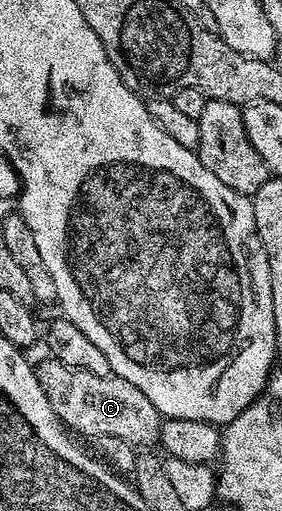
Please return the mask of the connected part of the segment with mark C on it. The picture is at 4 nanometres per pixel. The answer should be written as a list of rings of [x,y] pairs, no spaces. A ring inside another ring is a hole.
[[[45,358],[38,364],[36,377],[40,379],[54,414],[65,429],[71,430],[77,437],[122,438],[122,442],[130,442],[138,450],[159,445],[162,423],[160,411],[154,402],[150,402],[150,398],[146,398],[146,394],[142,394],[142,390],[138,390],[138,386],[134,386],[134,382],[126,382],[115,374],[90,374],[87,370],[77,370],[75,366],[66,366],[66,362],[51,358]]]

